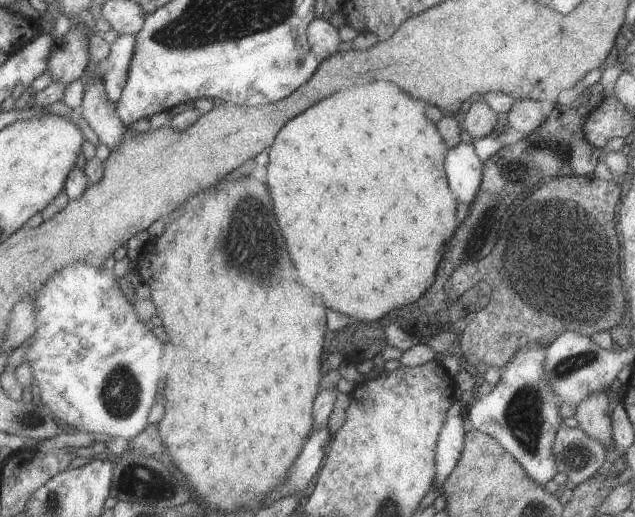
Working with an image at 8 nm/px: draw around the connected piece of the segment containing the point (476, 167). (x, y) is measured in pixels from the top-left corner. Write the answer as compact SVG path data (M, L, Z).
M460 142L450 148L444 162L449 188L460 202L470 204L482 183L483 161L478 158L472 143Z

